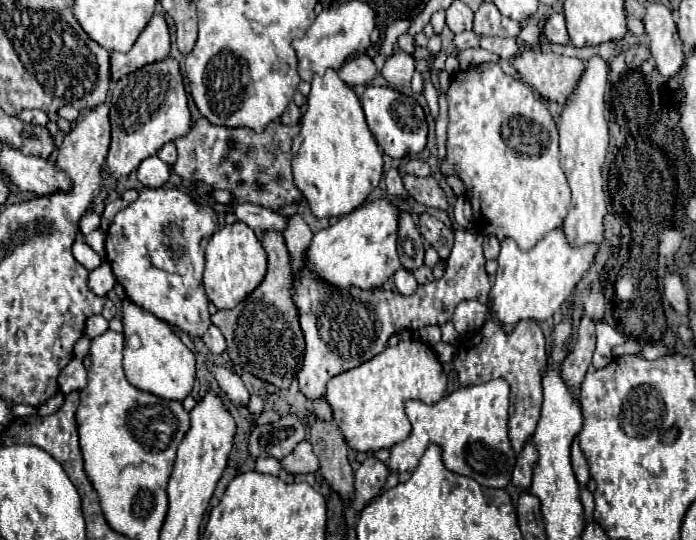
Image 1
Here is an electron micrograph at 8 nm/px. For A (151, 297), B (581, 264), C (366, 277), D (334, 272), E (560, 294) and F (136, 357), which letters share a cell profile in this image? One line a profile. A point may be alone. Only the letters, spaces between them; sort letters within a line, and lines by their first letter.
A
B E
C D
F

